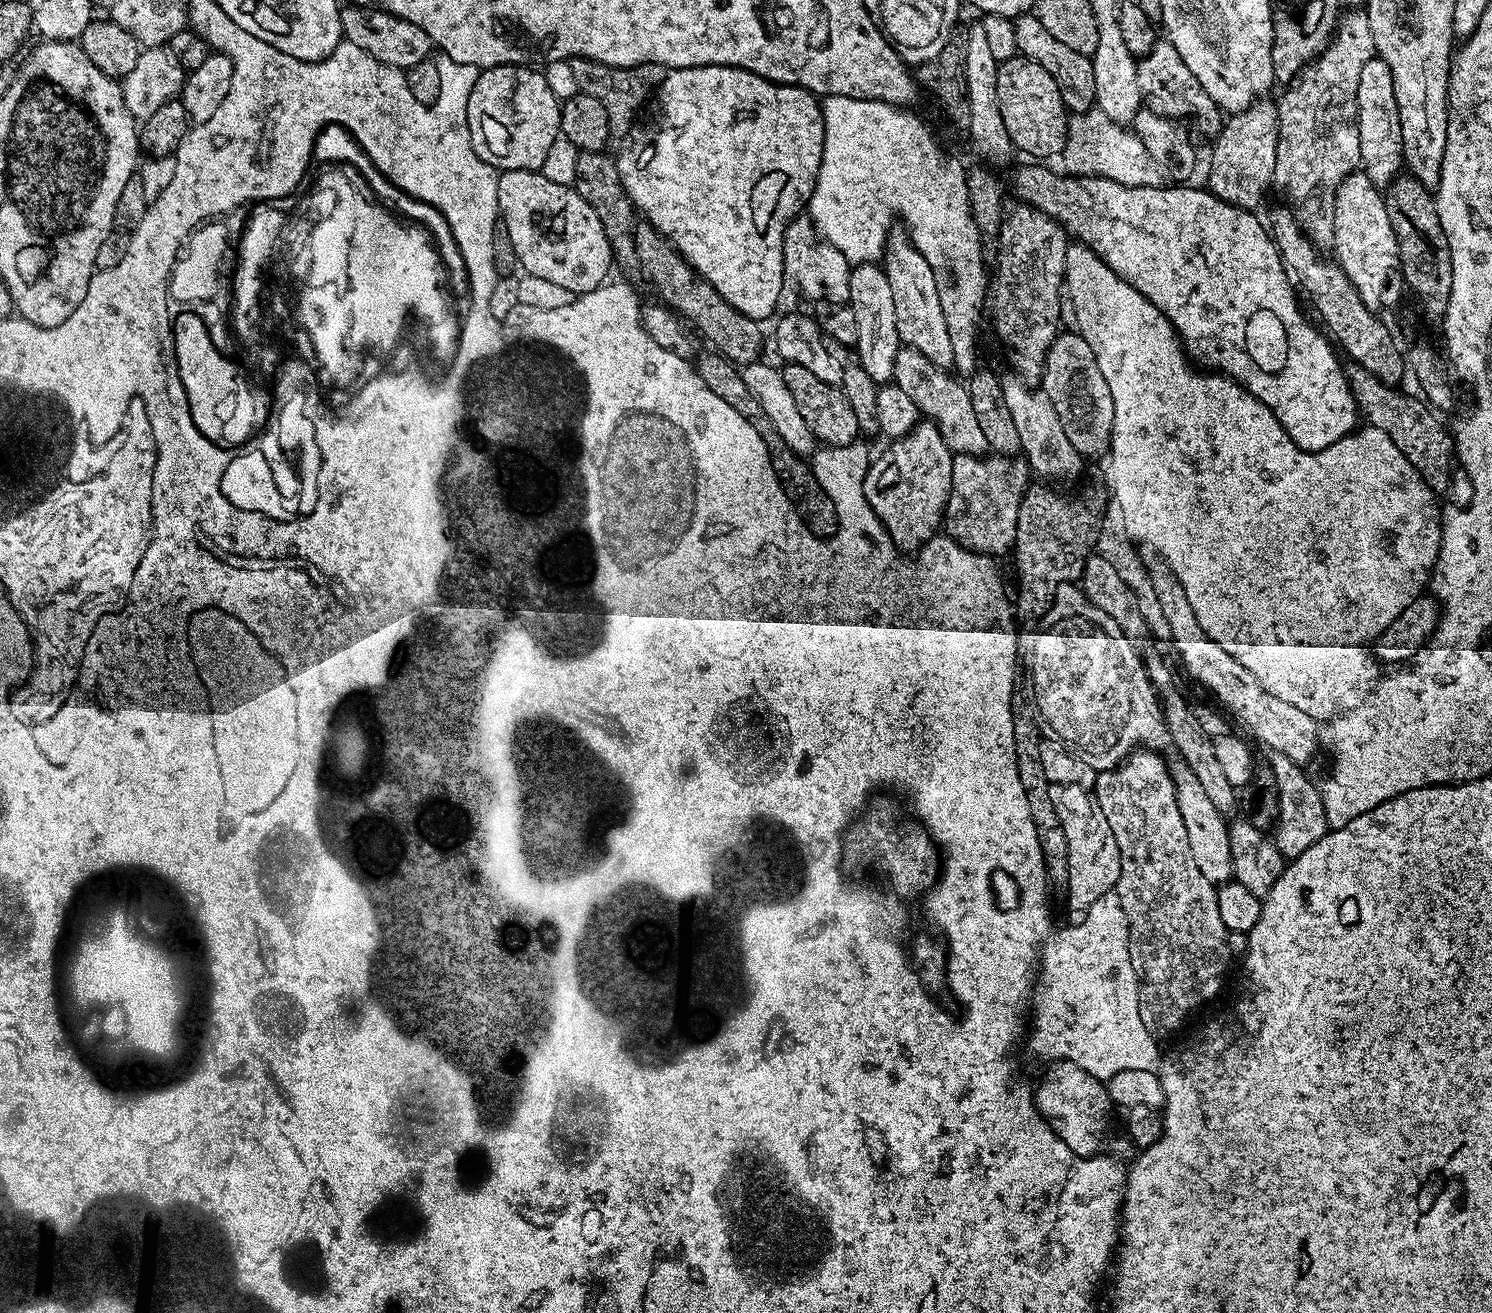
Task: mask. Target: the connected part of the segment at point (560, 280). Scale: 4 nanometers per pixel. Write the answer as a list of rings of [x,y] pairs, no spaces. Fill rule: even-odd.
[[[538,170],[501,171],[498,176],[498,198],[503,231],[510,234],[519,267],[527,275],[546,278],[573,294],[594,290],[609,279],[608,271],[614,268],[610,242],[606,240],[606,233],[594,210],[579,196],[575,187],[550,182],[550,178]]]

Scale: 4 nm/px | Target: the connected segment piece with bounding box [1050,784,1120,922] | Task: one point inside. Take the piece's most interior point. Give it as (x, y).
(1094, 860)

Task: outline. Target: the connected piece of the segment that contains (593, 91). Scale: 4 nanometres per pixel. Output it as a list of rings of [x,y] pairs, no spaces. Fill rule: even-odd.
[[[579,58],[571,61],[574,72],[574,82],[578,82],[580,91],[585,92],[590,98],[598,98],[602,107],[606,110],[606,118],[610,122],[612,136],[623,138],[627,136],[632,125],[637,123],[641,115],[640,107],[644,99],[651,97],[664,81],[666,70],[660,64],[639,64],[633,68],[615,68],[599,64],[593,60],[581,60]]]

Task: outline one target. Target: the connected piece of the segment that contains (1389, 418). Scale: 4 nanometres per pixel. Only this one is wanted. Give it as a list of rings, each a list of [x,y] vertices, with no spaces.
[[[1352,366],[1347,369],[1348,385],[1356,403],[1359,415],[1366,418],[1369,425],[1382,430],[1398,446],[1425,480],[1433,493],[1441,494],[1450,484],[1452,464],[1454,468],[1454,436],[1444,429],[1441,417],[1423,399],[1415,400],[1396,386],[1385,386],[1361,368]]]

